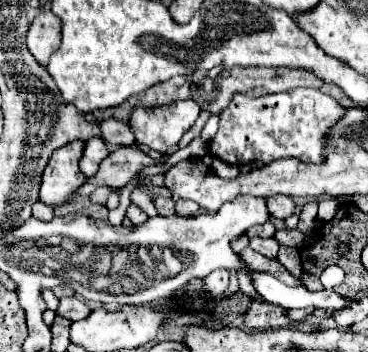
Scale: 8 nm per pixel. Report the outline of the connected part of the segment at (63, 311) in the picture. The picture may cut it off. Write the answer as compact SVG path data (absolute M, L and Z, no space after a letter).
M65 297L65 299L61 299L57 315L63 315L63 317L67 317L71 321L79 321L81 313L83 313L81 299L77 299L77 297Z

